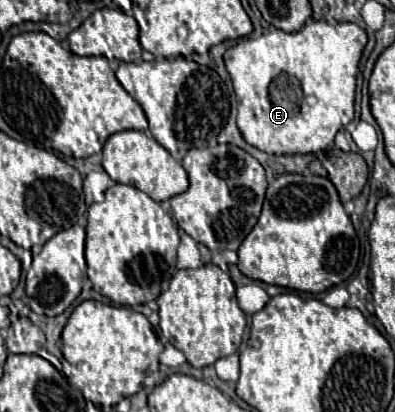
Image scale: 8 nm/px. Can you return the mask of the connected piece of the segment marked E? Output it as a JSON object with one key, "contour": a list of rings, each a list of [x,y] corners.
{"contour":[[[310,21],[306,23],[300,31],[294,31],[294,33],[286,33],[286,31],[268,31],[256,39],[242,38],[234,47],[230,47],[226,53],[224,53],[224,63],[226,63],[226,69],[232,77],[232,83],[234,83],[234,91],[236,91],[236,97],[238,97],[238,127],[240,127],[240,133],[242,137],[258,147],[260,151],[264,153],[318,153],[322,149],[326,149],[328,145],[334,143],[334,135],[344,129],[352,119],[354,119],[354,91],[356,91],[356,71],[359,71],[360,55],[362,55],[362,49],[366,45],[366,31],[360,29],[356,23],[336,23],[336,25],[330,25],[326,21]]]}

